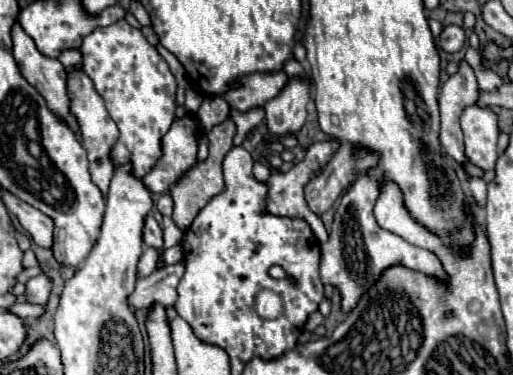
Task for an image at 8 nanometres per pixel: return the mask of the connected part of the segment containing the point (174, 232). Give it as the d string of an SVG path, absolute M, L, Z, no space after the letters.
M163 217L163 239L165 239L165 247L169 249L173 245L180 245L183 242L184 233L175 225L171 217Z

